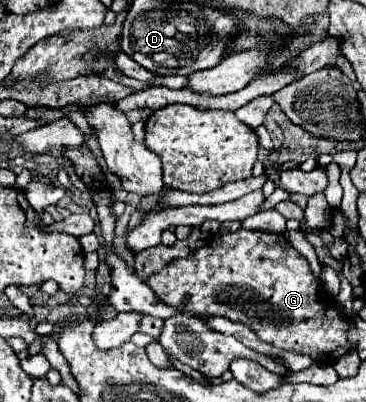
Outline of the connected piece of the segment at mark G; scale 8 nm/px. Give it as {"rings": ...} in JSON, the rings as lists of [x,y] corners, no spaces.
{"rings":[[[240,228],[224,236],[208,236],[202,248],[194,250],[186,258],[176,258],[168,262],[160,272],[148,276],[146,284],[154,288],[156,298],[170,308],[186,308],[198,316],[224,316],[232,322],[242,322],[250,326],[260,340],[282,350],[308,354],[314,362],[320,364],[332,364],[350,350],[346,338],[348,320],[342,316],[326,316],[322,286],[316,278],[312,282],[312,270],[308,266],[308,260],[282,234],[252,232]]]}

